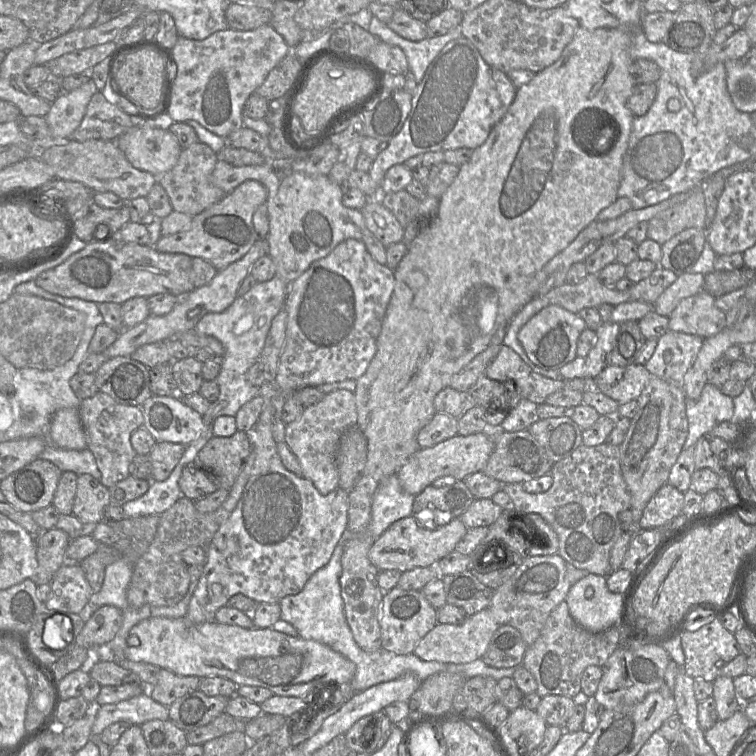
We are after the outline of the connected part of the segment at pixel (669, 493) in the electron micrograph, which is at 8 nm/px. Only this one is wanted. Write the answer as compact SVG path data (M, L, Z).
M664 484L646 505L639 526L642 529L658 528L682 513L684 492L673 485Z

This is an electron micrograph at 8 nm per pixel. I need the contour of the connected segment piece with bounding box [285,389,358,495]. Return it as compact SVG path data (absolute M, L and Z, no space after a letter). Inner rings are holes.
M337 389L326 393L321 401L305 406L302 414L286 424L285 441L297 457L302 475L326 495L339 487L337 468L338 445L343 433L357 424L356 400L353 392Z

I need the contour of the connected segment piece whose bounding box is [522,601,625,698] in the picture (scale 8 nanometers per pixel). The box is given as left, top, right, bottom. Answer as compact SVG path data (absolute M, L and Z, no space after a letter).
M565 601L549 615L538 639L527 647L522 665L534 676L540 697L562 695L570 698L581 692L581 677L591 665L603 667L610 655L623 644L624 628L619 624L592 633L573 619Z

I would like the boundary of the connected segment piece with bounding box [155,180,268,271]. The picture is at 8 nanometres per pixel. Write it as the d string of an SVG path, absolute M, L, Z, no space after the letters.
M246 180L220 201L193 217L189 226L175 234L161 236L155 244L163 253L182 253L211 263L218 271L241 259L257 241L253 214L267 199L266 187L256 180Z

